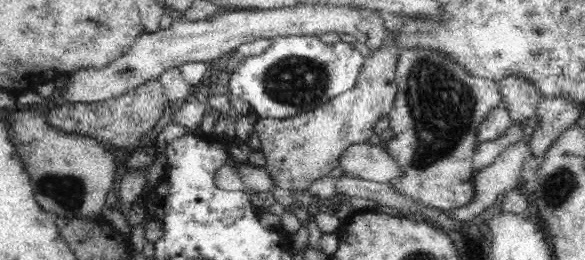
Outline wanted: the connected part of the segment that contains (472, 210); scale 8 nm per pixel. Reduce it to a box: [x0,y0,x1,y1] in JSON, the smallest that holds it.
[447,137,530,221]

